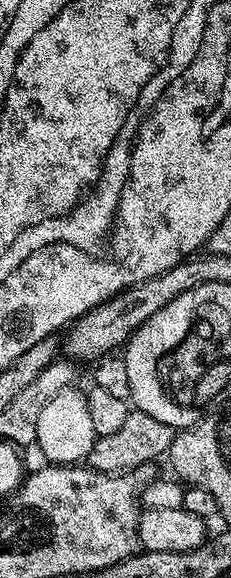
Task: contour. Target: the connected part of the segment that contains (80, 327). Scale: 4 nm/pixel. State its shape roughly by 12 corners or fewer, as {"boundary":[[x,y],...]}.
{"boundary":[[185,263],[78,320],[74,360],[104,356],[189,288]]}

